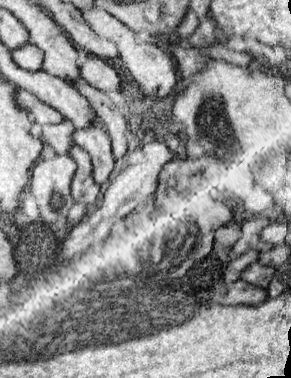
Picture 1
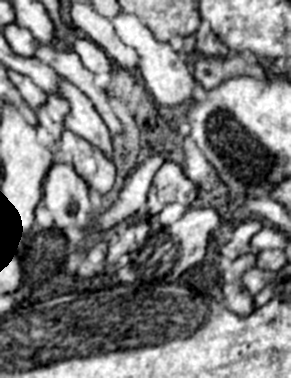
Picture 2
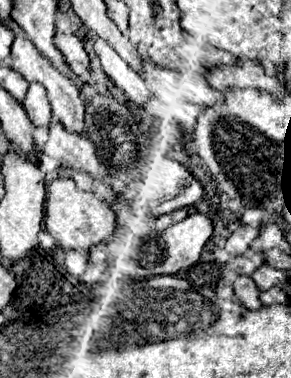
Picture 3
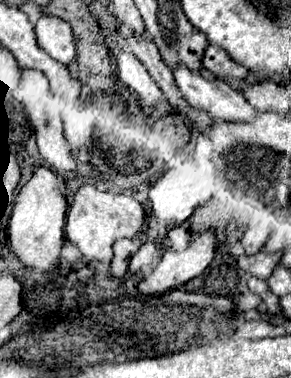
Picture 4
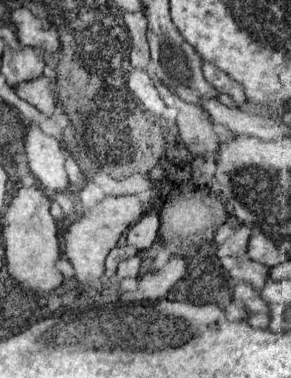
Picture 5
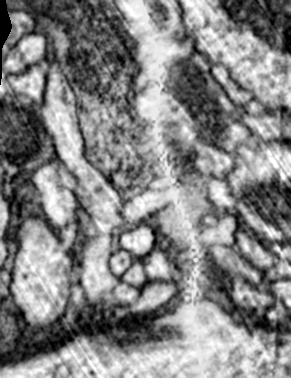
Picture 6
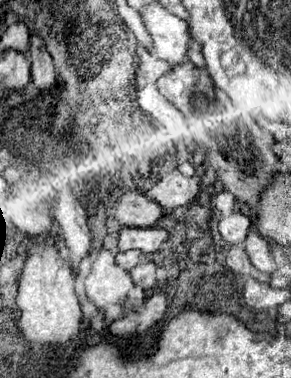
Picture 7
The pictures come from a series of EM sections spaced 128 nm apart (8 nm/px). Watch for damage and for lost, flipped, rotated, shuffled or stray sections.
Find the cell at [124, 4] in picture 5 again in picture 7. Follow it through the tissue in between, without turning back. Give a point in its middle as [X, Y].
[171, 33]

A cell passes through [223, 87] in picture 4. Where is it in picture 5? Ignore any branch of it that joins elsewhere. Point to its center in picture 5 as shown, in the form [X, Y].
[238, 121]

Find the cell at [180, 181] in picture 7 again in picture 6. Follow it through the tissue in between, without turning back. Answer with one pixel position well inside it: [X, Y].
[133, 211]

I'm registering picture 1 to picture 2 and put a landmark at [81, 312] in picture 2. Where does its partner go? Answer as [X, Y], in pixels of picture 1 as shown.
[87, 307]

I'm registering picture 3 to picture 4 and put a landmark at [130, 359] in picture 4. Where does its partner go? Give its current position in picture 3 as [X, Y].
[113, 347]

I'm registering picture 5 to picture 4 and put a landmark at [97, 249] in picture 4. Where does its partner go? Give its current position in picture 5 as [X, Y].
[84, 254]

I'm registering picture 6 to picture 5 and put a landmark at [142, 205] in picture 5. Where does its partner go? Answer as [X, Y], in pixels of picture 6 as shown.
[141, 208]

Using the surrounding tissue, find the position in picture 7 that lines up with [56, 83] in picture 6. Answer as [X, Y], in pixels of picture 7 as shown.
[50, 79]

